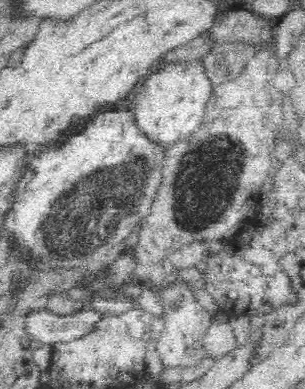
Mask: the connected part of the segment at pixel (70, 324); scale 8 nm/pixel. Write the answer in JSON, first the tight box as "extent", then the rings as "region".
{"extent":[26,309,99,343],"region":[[[38,309],[26,318],[29,337],[41,343],[63,342],[87,333],[99,318],[98,310],[81,310],[77,313],[59,315],[48,309]]]}

